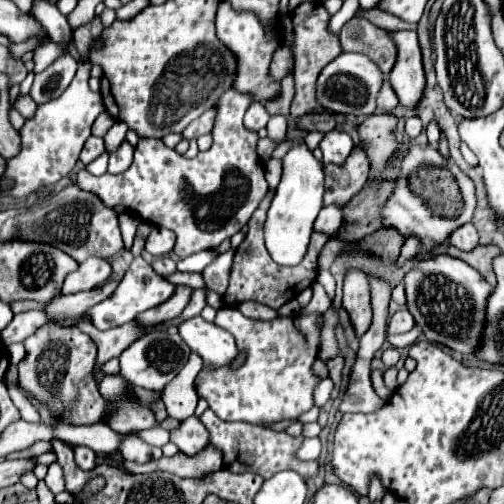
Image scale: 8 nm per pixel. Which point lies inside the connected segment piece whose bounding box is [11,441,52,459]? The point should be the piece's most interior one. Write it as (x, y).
(40, 447)

